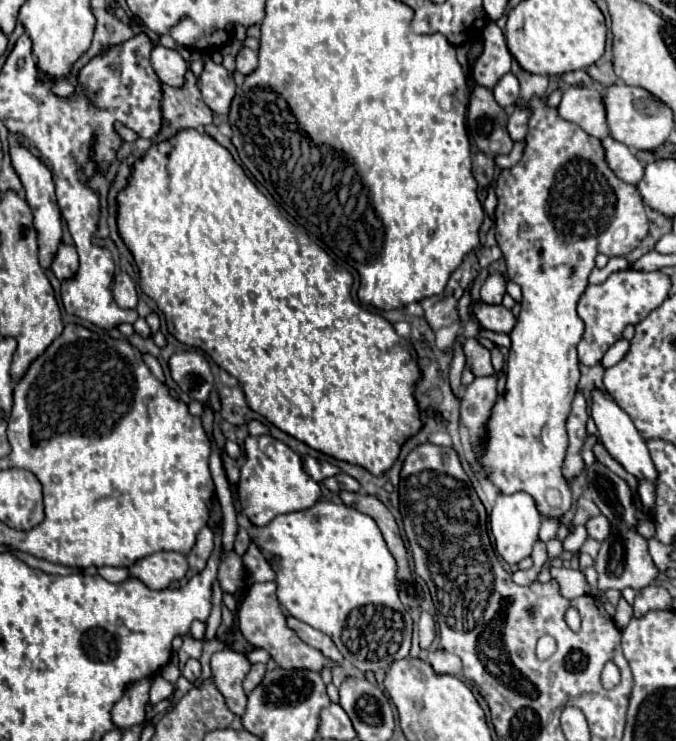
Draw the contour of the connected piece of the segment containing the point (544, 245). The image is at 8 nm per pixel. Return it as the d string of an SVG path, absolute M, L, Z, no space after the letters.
M533 98L529 100L529 108L533 110L531 120L529 120L529 132L527 132L527 146L523 152L523 158L513 166L513 168L505 168L501 170L499 178L497 178L497 188L495 188L495 196L497 196L497 208L495 208L495 238L497 244L503 252L503 258L507 262L507 278L511 282L517 282L523 290L523 302L521 302L521 312L517 318L517 326L513 328L511 336L511 350L509 350L509 358L507 358L507 386L505 392L497 398L497 402L493 404L493 414L489 416L487 422L487 430L485 430L485 446L481 446L481 450L475 448L475 458L477 458L477 466L481 468L483 474L487 474L487 478L499 488L501 494L515 494L515 492L527 492L533 500L535 506L539 510L539 514L547 520L547 518L561 518L565 512L569 512L573 498L571 498L571 488L569 482L565 480L565 476L561 474L561 466L565 462L565 454L567 454L567 446L569 446L569 438L567 438L567 418L571 412L571 402L573 396L577 392L577 382L579 382L579 360L577 360L577 344L581 340L583 334L583 322L577 316L575 308L577 302L581 298L581 294L587 288L587 276L595 266L595 256L599 252L603 252L605 256L627 256L647 234L647 216L645 216L645 208L643 208L643 200L641 194L635 186L621 182L613 170L607 166L605 162L605 150L601 146L601 140L589 136L587 132L583 132L577 124L567 122L563 118L559 118L555 108L547 108L543 98Z

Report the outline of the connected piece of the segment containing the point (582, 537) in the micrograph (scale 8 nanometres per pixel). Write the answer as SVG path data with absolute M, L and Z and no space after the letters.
M584 525L577 526L575 531L563 541L563 548L566 551L577 552L588 537L587 529Z

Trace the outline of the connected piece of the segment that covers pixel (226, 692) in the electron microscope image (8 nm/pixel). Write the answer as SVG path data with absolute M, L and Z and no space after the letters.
M229 648L215 652L211 658L213 682L215 682L217 690L221 690L229 710L237 716L241 716L245 712L245 704L247 704L247 696L241 688L241 682L243 682L245 674L249 672L249 666L251 664L243 654L233 652Z

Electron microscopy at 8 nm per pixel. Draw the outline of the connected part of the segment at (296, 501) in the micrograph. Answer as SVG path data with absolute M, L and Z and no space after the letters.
M249 436L245 440L245 462L241 466L237 492L243 514L255 526L265 526L285 512L311 508L321 498L321 488L305 474L301 456L273 436Z

